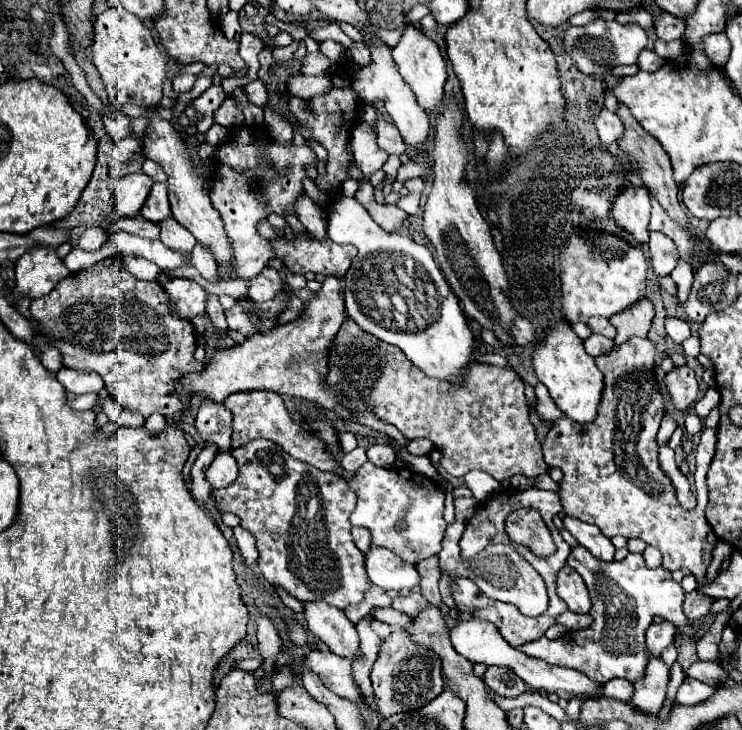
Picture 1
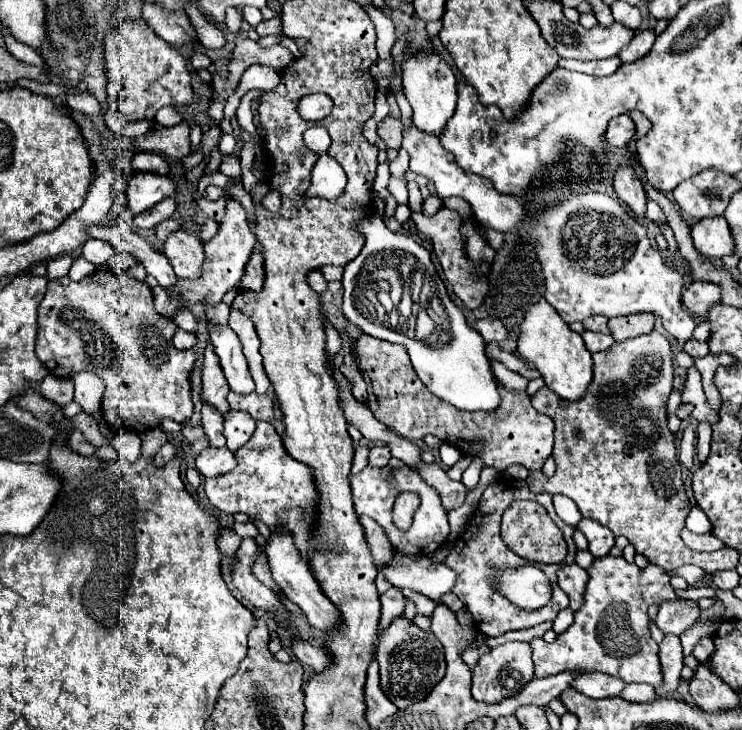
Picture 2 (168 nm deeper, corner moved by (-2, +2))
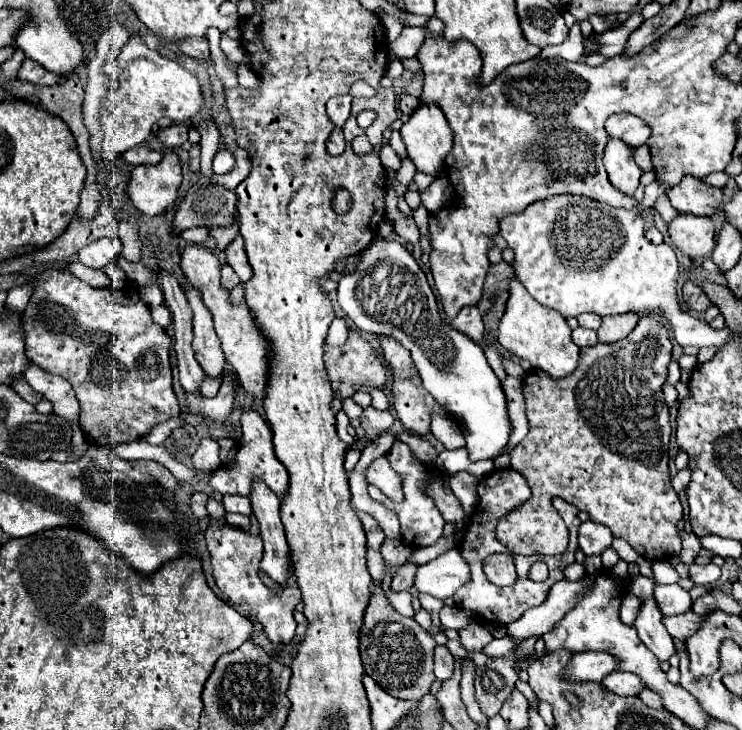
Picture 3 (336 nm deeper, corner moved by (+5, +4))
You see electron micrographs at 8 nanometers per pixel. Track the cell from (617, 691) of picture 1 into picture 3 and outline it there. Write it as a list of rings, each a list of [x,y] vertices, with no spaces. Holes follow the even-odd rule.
[[[642,688],[636,696],[638,696],[646,706],[650,706],[650,708],[664,708],[662,702],[660,702],[660,696],[658,696],[656,692],[648,690],[648,688]]]

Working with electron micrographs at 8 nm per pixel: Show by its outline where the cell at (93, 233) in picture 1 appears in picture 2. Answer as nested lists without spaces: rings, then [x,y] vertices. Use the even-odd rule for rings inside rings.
[[[89,240],[83,246],[83,258],[91,264],[103,264],[109,262],[115,256],[115,248],[107,244],[105,240]]]

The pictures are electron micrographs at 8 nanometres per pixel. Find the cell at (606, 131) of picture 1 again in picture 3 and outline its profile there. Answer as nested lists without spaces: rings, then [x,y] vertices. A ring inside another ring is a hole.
[[[614,114],[606,120],[606,132],[610,138],[618,138],[628,146],[642,146],[650,136],[650,128],[638,116]]]

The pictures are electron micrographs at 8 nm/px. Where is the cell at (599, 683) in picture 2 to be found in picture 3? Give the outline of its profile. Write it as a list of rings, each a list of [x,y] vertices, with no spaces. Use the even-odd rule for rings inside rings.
[[[612,672],[600,682],[600,686],[604,686],[606,690],[610,690],[618,696],[634,696],[636,692],[640,692],[644,688],[640,678],[636,678],[636,674],[628,674],[628,672]]]

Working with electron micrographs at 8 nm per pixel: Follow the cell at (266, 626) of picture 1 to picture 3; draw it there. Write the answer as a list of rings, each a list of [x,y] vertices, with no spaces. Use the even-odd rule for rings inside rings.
[[[210,498],[210,502],[208,502],[208,514],[210,514],[210,518],[214,518],[214,520],[224,520],[224,516],[226,516],[226,510],[224,510],[224,506],[222,506],[222,502],[220,500],[214,500],[214,498]]]

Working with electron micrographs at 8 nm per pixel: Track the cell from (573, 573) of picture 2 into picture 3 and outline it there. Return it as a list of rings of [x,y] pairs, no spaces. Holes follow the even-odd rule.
[[[574,562],[574,564],[570,564],[570,566],[564,568],[564,578],[566,578],[566,580],[582,580],[584,574],[586,574],[586,570],[584,570],[584,566],[578,564],[578,562]]]

